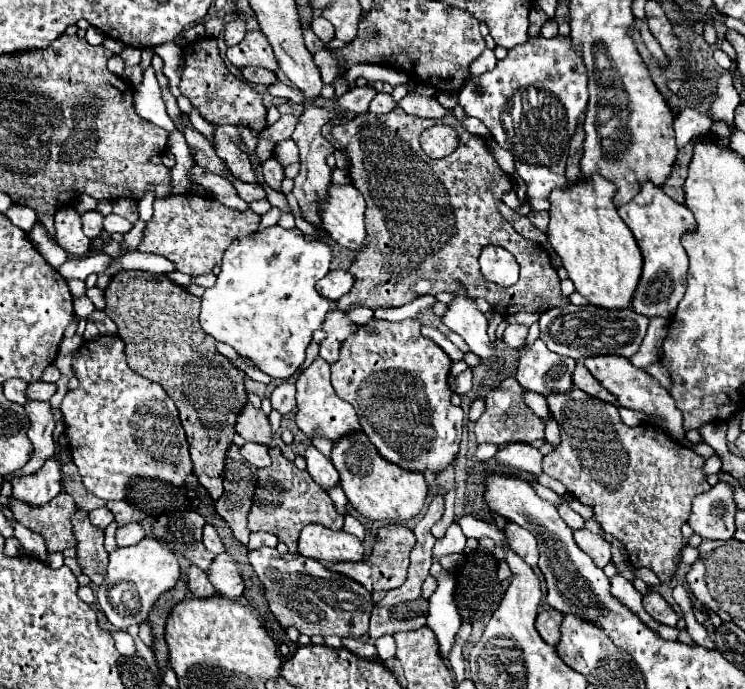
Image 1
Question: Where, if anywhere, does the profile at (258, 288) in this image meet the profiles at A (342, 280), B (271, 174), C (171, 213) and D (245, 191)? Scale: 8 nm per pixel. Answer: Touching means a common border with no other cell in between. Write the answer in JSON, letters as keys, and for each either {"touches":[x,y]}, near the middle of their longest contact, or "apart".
{"A":{"touches":[319,292]},"B":"apart","C":{"touches":[233,240]},"D":"apart"}

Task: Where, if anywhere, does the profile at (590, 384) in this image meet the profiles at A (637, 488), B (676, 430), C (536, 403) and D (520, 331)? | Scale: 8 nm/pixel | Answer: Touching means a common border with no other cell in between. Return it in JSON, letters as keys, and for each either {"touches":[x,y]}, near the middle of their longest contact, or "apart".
{"A":{"touches":[594,396]},"B":{"touches":[599,382]},"C":"apart","D":"apart"}

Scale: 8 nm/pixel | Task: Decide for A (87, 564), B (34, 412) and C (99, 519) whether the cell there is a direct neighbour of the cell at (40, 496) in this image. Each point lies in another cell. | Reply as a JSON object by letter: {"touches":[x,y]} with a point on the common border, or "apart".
{"A":"apart","B":{"touches":[38,469]},"C":"apart"}

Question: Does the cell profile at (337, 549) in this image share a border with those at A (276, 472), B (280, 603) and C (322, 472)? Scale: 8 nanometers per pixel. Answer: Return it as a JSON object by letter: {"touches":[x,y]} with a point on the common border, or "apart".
{"A":{"touches":[314,522]},"B":{"touches":[312,558]},"C":"apart"}

